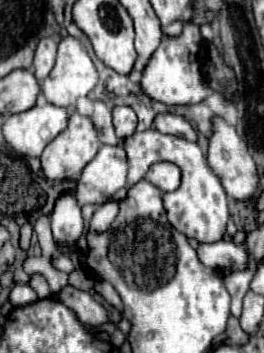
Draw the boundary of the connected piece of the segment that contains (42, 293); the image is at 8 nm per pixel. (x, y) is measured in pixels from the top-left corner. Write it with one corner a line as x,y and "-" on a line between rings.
32,274
28,284
30,284
30,286
36,290
36,294
38,294
38,298
40,298
40,300
50,298
50,288
48,288
48,282
46,282
46,280
44,280
40,274

